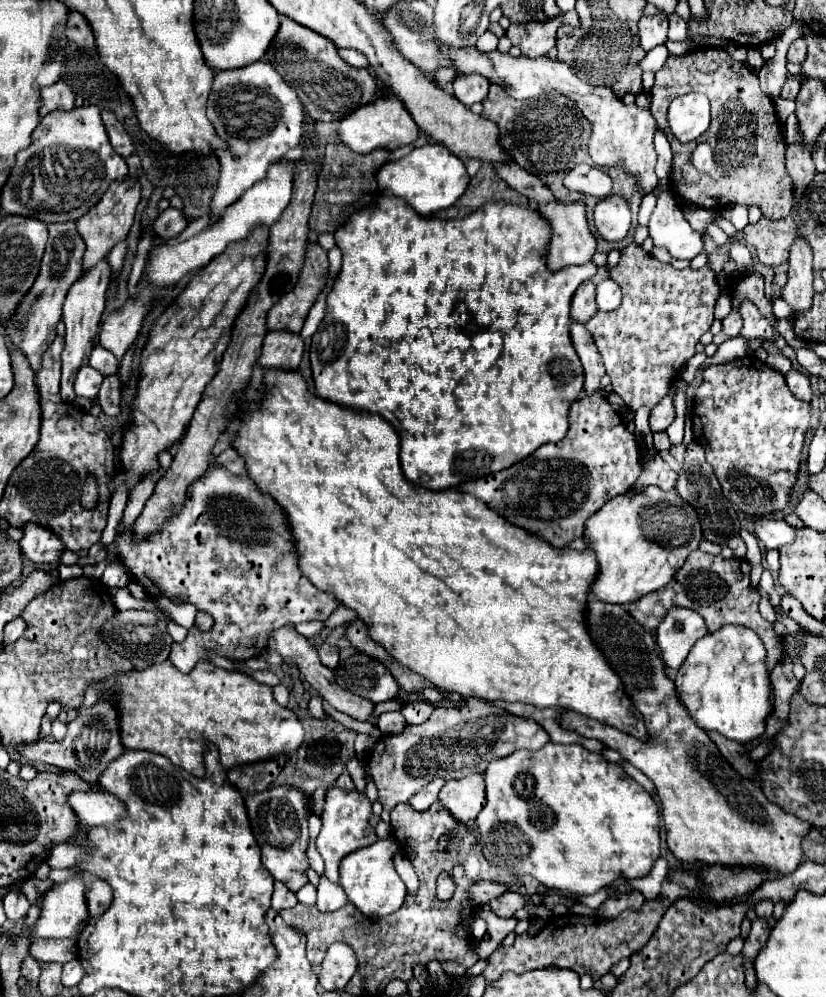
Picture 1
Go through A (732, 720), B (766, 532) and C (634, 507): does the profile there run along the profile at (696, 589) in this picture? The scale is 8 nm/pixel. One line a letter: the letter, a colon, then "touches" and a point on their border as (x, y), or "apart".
A: touches (755, 633)
B: apart
C: touches (668, 583)

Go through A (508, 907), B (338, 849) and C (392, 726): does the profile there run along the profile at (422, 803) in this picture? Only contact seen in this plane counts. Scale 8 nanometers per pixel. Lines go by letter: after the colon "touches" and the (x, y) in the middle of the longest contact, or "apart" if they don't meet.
A: apart
B: apart
C: apart

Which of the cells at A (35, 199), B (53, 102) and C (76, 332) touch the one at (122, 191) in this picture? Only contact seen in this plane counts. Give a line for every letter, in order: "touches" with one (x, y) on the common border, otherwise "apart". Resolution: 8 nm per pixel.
A: touches (101, 197)
B: apart
C: touches (95, 265)

